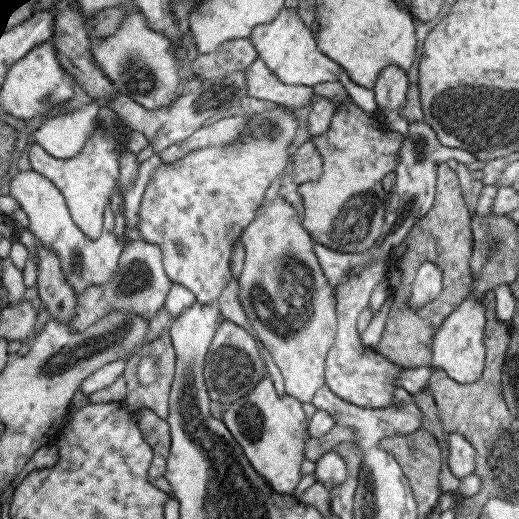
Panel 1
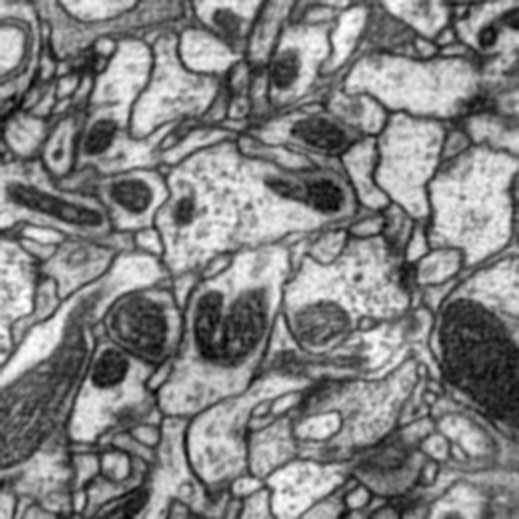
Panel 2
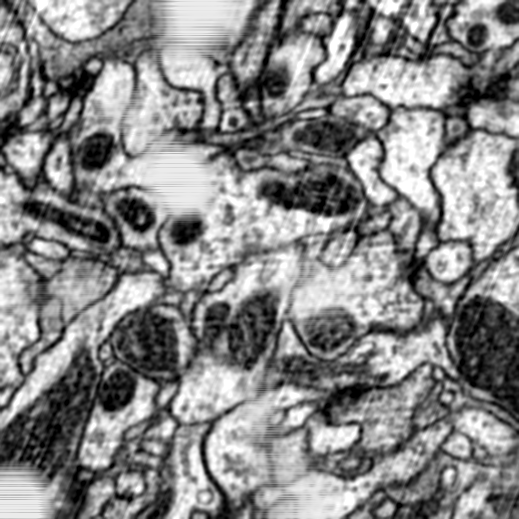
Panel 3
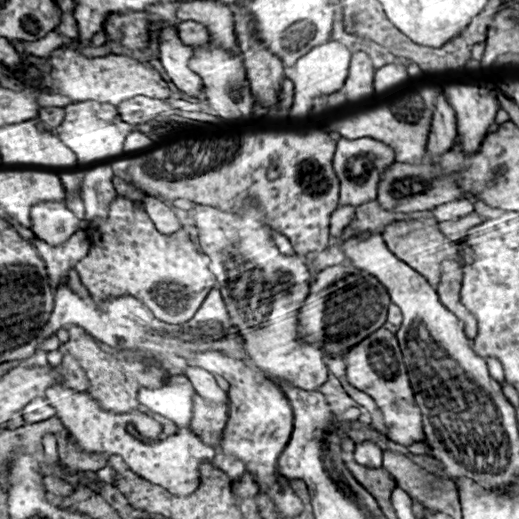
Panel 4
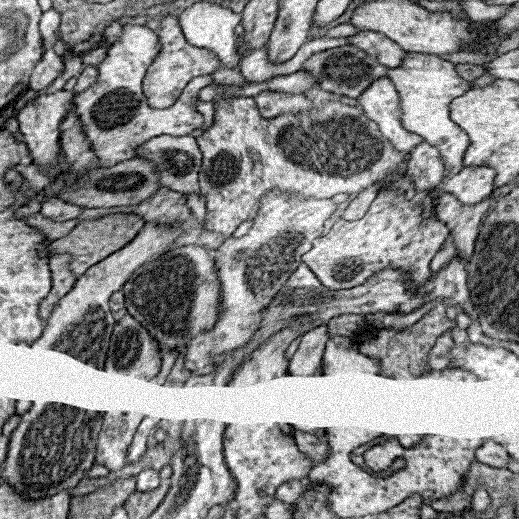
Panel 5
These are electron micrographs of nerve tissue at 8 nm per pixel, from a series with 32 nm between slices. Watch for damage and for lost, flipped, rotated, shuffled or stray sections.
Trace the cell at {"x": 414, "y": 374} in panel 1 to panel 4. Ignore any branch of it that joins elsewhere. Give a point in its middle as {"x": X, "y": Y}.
{"x": 233, "y": 468}

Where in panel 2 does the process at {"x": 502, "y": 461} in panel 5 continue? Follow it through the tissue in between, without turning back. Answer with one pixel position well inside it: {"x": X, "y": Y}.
{"x": 436, "y": 447}

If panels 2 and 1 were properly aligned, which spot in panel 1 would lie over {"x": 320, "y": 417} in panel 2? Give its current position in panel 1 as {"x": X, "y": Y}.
{"x": 419, "y": 280}

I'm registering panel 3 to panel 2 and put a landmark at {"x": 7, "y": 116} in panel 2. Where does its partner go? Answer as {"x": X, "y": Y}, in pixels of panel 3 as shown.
{"x": 4, "y": 134}

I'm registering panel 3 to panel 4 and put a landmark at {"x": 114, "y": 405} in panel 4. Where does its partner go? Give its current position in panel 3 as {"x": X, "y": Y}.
{"x": 383, "y": 442}

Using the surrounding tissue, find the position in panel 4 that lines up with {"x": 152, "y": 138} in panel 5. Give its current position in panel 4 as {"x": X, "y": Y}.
{"x": 378, "y": 140}

